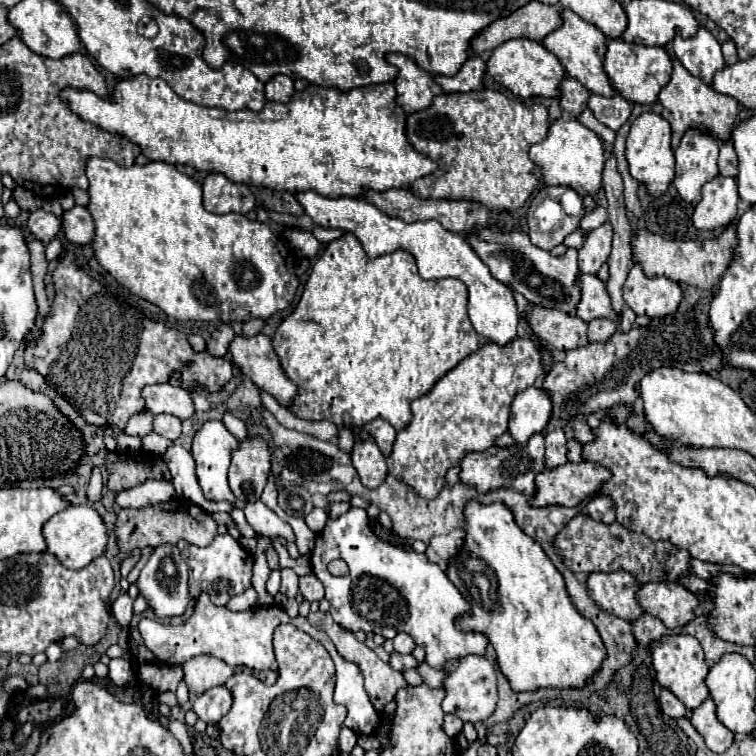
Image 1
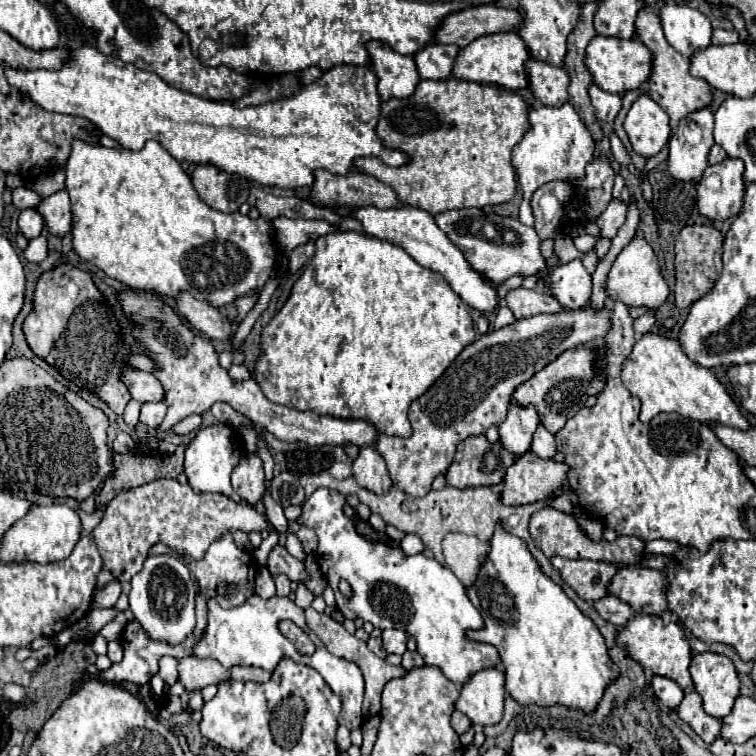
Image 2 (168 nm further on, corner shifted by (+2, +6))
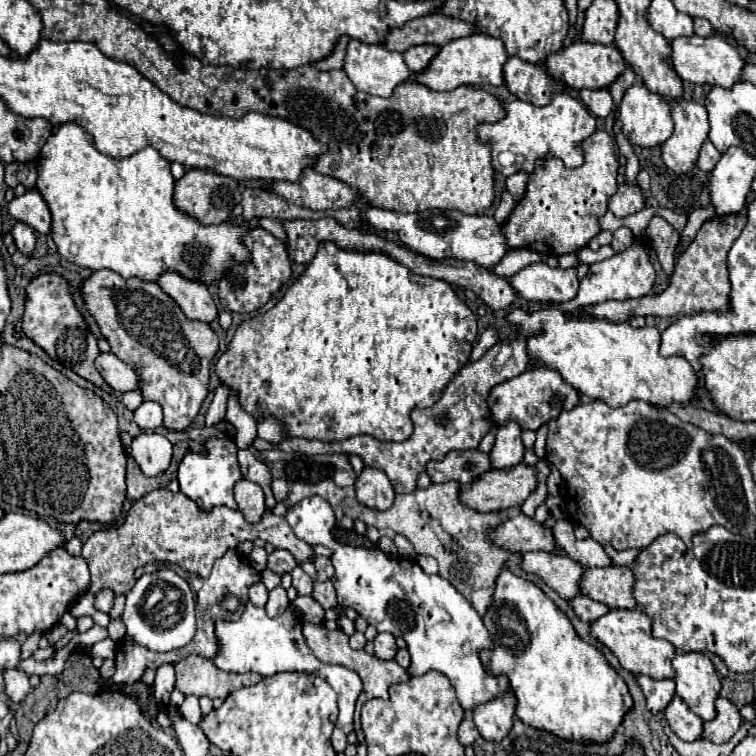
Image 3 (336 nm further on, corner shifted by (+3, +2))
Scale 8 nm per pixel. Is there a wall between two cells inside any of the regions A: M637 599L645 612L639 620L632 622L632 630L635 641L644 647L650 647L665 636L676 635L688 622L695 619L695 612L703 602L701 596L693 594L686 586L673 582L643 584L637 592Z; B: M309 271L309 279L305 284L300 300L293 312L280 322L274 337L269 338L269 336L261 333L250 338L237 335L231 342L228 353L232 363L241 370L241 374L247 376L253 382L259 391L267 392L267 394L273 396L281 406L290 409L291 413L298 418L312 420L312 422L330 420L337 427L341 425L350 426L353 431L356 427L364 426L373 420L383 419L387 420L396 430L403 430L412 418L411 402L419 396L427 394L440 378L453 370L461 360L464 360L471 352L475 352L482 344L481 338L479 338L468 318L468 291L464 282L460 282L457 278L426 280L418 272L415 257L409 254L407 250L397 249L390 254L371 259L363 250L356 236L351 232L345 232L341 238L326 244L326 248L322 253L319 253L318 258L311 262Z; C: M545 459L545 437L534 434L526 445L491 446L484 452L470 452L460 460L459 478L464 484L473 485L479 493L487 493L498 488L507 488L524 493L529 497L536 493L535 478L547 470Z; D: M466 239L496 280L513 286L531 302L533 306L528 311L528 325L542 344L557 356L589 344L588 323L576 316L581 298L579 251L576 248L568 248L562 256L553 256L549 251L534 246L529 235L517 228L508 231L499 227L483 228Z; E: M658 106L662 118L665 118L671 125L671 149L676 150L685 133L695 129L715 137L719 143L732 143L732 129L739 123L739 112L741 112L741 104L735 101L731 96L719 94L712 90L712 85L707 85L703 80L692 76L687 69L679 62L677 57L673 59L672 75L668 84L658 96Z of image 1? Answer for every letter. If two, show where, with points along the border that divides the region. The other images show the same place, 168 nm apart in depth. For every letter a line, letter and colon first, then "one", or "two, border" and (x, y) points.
A: two, border (645, 612), (656, 617), (664, 625), (676, 632)
B: two, border (272, 338), (272, 347), (279, 364), (297, 389), (290, 409)
C: one
D: two, border (533, 306), (536, 304), (551, 309), (561, 309), (575, 316)
E: one

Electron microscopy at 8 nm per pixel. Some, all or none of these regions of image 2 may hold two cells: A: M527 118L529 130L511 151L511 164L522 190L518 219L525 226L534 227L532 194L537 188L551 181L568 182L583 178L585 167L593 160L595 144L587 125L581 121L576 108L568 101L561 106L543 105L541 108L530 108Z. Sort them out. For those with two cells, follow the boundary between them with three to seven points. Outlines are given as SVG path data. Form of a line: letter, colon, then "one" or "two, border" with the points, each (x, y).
A: one

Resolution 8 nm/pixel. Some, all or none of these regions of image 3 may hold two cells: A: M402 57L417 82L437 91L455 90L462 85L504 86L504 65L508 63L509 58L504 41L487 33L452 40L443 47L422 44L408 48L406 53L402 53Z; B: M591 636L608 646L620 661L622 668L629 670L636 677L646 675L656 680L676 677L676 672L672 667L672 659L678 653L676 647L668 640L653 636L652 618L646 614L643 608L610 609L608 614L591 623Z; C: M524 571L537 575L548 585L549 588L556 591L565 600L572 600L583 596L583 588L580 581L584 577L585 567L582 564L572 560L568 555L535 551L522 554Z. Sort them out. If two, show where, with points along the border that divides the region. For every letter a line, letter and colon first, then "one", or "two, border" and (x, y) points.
A: two, border (440, 47), (425, 69), (413, 76)
B: one
C: one

